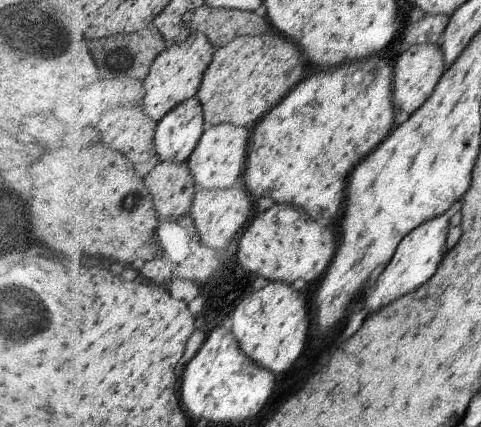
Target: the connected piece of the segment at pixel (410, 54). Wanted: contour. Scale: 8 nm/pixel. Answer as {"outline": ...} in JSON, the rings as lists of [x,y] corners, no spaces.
{"outline":[[[426,43],[412,45],[407,49],[401,49],[399,61],[395,65],[395,121],[405,123],[407,117],[417,111],[427,99],[430,99],[434,93],[434,89],[442,79],[443,71],[445,71],[445,62],[443,61],[443,52],[437,44]]]}

